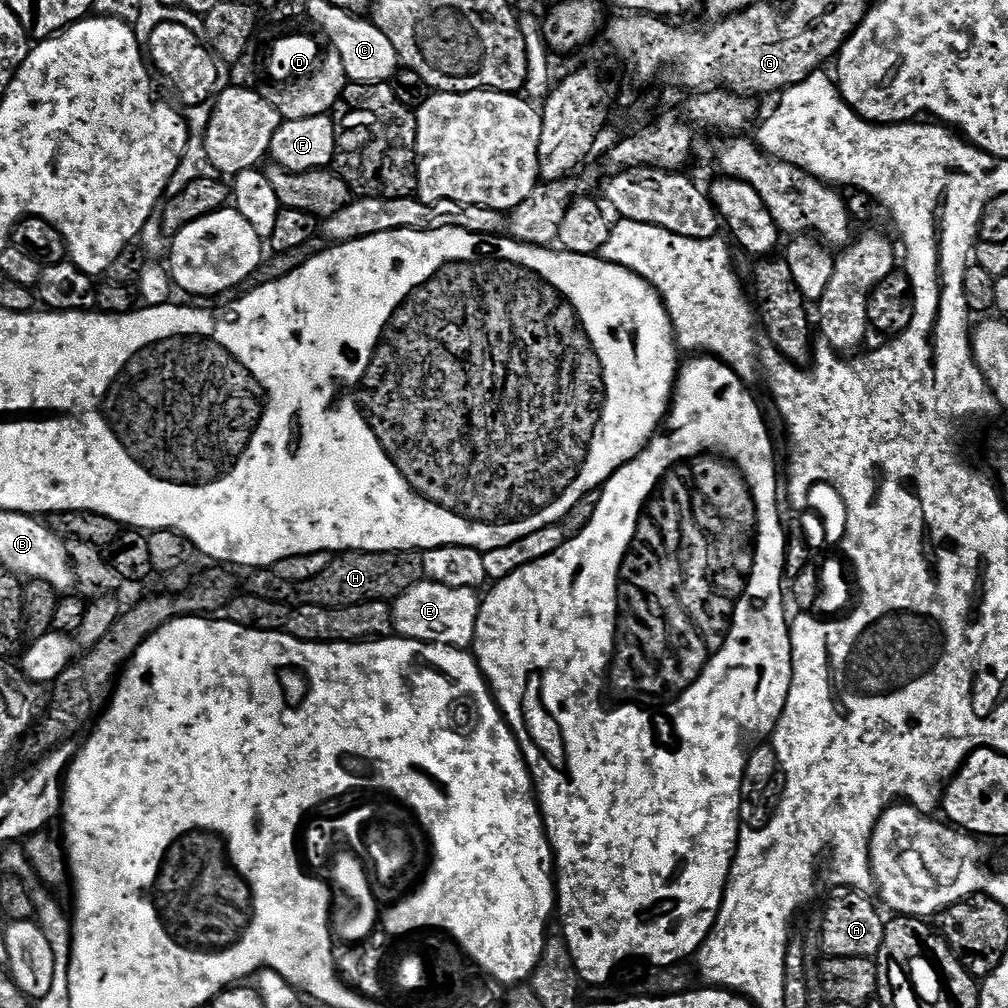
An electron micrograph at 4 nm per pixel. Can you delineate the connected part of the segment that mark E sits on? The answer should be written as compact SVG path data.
M427 578L410 586L392 604L392 627L395 635L427 644L445 644L451 648L471 649L476 637L481 593L474 588L442 586Z

